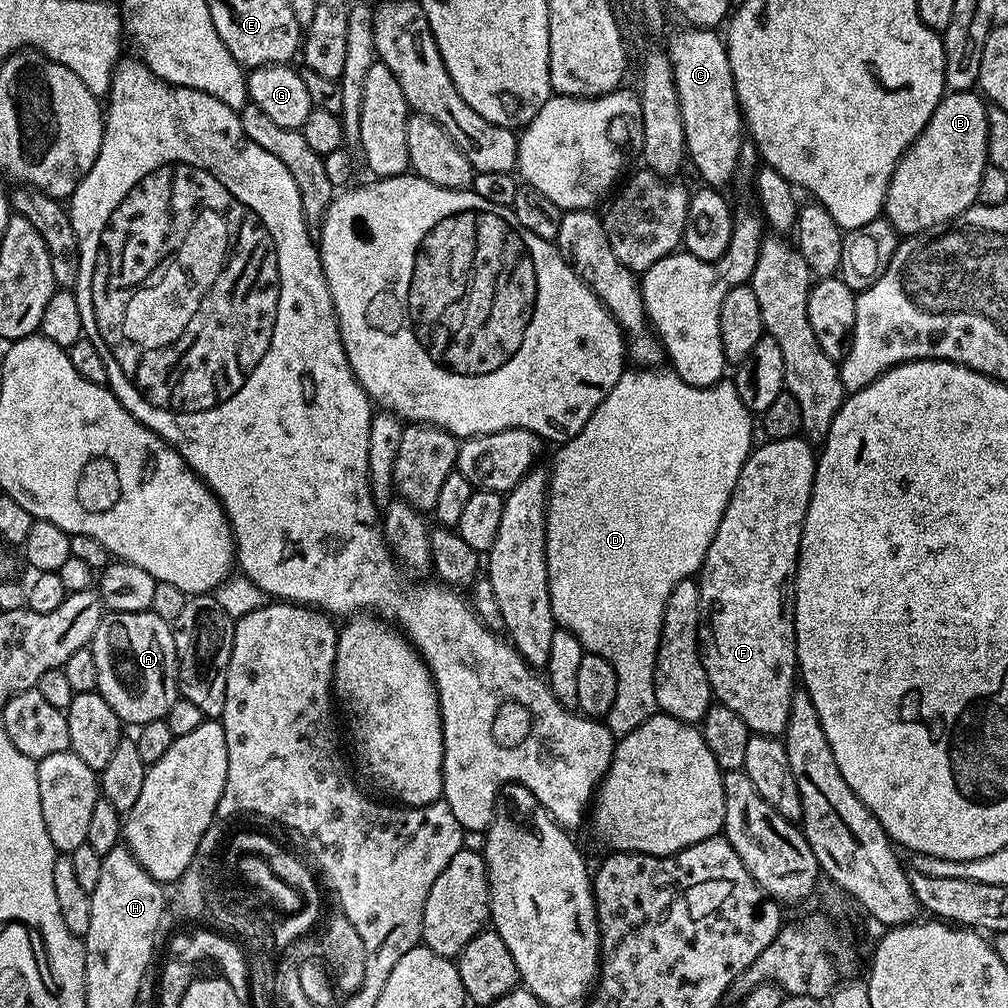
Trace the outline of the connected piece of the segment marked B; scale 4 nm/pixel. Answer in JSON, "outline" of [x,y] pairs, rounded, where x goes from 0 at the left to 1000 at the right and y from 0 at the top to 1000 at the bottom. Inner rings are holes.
{"outline":[[[971,90],[940,91],[931,101],[923,121],[911,133],[908,143],[904,143],[900,151],[891,161],[887,173],[883,177],[883,185],[879,188],[876,213],[893,232],[917,232],[920,226],[943,223],[959,206],[969,201],[971,181],[980,162],[978,147],[978,113],[981,104]]]}

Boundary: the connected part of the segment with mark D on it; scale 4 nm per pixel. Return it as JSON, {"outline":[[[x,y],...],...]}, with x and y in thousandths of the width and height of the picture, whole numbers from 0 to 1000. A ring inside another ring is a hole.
{"outline":[[[623,365],[615,373],[612,382],[594,401],[593,406],[585,413],[577,427],[570,435],[551,445],[552,453],[544,468],[544,509],[542,510],[542,562],[545,567],[545,593],[549,603],[549,613],[555,622],[561,623],[573,633],[580,648],[596,651],[610,663],[621,649],[629,653],[641,653],[641,649],[653,649],[657,613],[661,597],[673,581],[673,577],[686,575],[698,561],[700,546],[712,530],[716,510],[723,500],[724,490],[735,472],[736,462],[743,452],[746,438],[747,410],[734,395],[727,378],[717,377],[704,384],[688,384],[680,379],[669,367],[663,365]]]}

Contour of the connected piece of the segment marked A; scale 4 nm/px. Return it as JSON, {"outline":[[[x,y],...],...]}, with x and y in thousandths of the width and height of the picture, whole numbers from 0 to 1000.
{"outline":[[[149,605],[146,607],[107,607],[99,612],[97,625],[91,630],[90,644],[97,661],[97,681],[95,686],[117,708],[124,719],[138,720],[145,716],[162,714],[169,700],[177,692],[175,677],[175,642],[171,632],[173,623],[170,618]]]}

